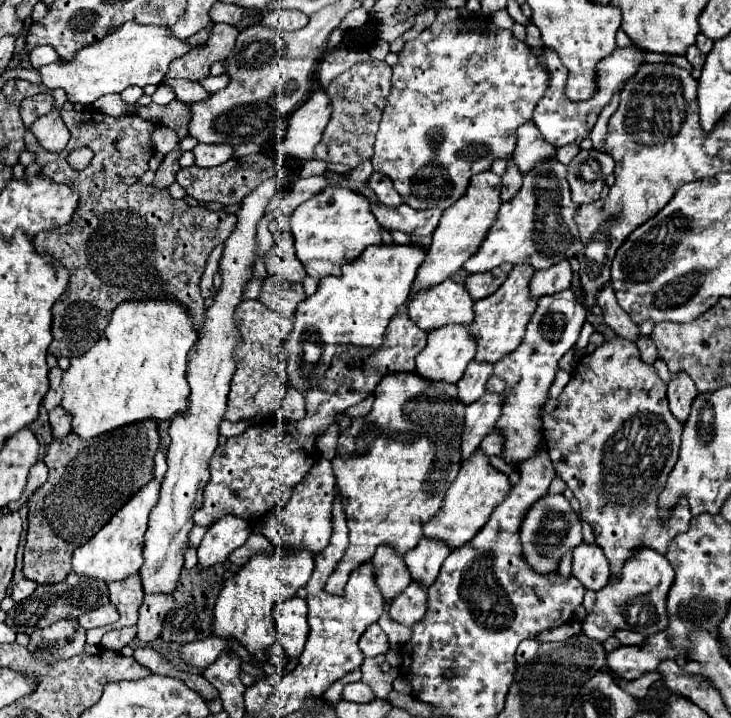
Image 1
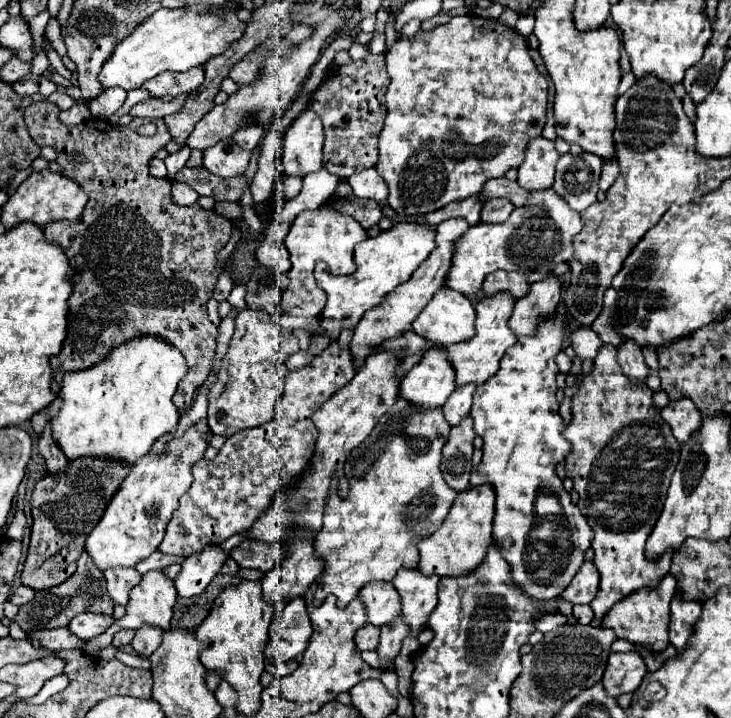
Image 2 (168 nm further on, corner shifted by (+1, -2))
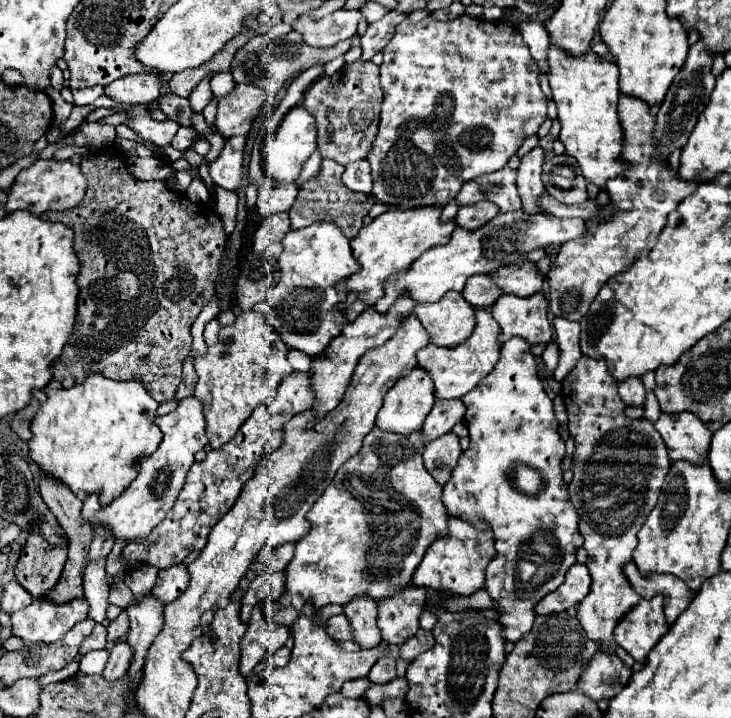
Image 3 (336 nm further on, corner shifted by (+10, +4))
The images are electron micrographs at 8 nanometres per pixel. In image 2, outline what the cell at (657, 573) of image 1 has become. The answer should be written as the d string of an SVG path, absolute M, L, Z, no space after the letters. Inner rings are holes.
M665 575L657 587L643 587L643 591L635 591L635 595L627 595L611 607L607 619L603 619L603 627L599 629L613 629L619 639L627 639L631 643L641 643L651 651L663 651L669 645L669 605L675 597L677 579L673 575Z

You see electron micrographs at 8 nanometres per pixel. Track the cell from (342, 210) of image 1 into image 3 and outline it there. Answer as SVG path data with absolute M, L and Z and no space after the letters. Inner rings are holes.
M316 223L306 229L290 231L282 243L282 277L278 285L266 295L266 299L254 305L254 311L266 317L266 323L270 323L274 331L278 331L288 349L296 349L306 353L308 357L316 357L328 347L334 337L338 337L342 327L348 323L346 317L342 317L346 293L338 293L336 285L346 281L346 277L358 273L360 265L352 257L348 239L334 223Z

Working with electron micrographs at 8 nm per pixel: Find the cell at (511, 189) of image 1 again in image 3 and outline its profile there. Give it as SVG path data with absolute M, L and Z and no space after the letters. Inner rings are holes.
M480 201L478 205L464 205L464 207L460 207L460 211L456 215L456 223L462 229L474 231L474 229L480 229L482 225L486 225L496 215L498 215L498 207L494 203Z

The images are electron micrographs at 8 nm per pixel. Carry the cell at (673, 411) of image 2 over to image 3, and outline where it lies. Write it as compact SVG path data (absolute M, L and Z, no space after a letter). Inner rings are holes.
M678 413L666 415L656 421L656 429L664 439L670 461L690 461L700 465L708 457L712 433L694 417L694 413Z

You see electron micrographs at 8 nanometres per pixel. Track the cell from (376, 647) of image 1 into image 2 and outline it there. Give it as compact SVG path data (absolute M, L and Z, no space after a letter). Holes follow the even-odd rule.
M365 625L355 633L355 645L359 651L375 651L379 645L379 627Z

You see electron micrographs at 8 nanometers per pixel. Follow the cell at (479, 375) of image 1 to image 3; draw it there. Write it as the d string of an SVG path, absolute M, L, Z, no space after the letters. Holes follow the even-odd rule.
M460 399L436 401L430 415L424 421L424 427L422 427L424 443L430 443L430 441L450 433L452 427L456 423L460 423L462 419L464 419L464 405Z

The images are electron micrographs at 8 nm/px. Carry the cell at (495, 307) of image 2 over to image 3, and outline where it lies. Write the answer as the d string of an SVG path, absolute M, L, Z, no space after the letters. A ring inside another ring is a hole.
M476 309L476 329L472 337L454 349L438 347L438 345L428 345L418 351L418 367L430 373L430 379L434 383L434 395L436 399L462 399L466 391L472 391L496 365L498 355L500 355L500 345L498 345L498 323L494 321L490 309Z

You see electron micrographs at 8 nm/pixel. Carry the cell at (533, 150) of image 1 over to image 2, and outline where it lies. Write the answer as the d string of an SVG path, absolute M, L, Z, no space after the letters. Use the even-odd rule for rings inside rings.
M545 137L529 139L525 149L525 161L519 165L517 183L527 191L551 187L557 161L559 153L551 139Z

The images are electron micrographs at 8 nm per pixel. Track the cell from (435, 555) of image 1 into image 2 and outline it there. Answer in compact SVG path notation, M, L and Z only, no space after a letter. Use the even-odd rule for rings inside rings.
M419 569L397 571L393 585L403 601L403 619L411 627L411 635L403 641L399 657L409 657L417 647L417 633L427 627L427 617L437 605L437 575L419 575Z

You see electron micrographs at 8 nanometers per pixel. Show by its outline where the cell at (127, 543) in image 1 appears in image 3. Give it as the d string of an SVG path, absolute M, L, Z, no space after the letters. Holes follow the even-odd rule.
M194 395L182 399L172 413L158 417L158 427L162 429L164 439L154 455L144 457L138 463L138 477L130 483L130 487L106 507L98 503L96 495L86 497L84 501L84 517L90 519L94 527L108 527L116 539L124 539L126 543L150 535L150 531L164 519L184 485L186 473L194 463L194 455L208 443L204 405Z

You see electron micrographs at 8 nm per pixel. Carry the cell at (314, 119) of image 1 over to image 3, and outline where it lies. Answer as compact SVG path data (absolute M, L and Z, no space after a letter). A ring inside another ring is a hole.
M302 103L292 107L276 133L272 133L262 149L262 159L264 159L264 169L268 173L268 177L272 181L286 181L292 183L298 179L304 161L310 157L310 153L316 149L316 125L314 125L314 117L310 117L310 113L306 113L306 109L302 109Z

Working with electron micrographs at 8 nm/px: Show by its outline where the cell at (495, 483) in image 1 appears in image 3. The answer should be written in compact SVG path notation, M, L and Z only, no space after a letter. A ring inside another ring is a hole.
M450 517L450 535L434 541L418 565L412 585L446 595L472 595L484 585L486 565L494 559L494 537L490 531L476 531L468 521Z

